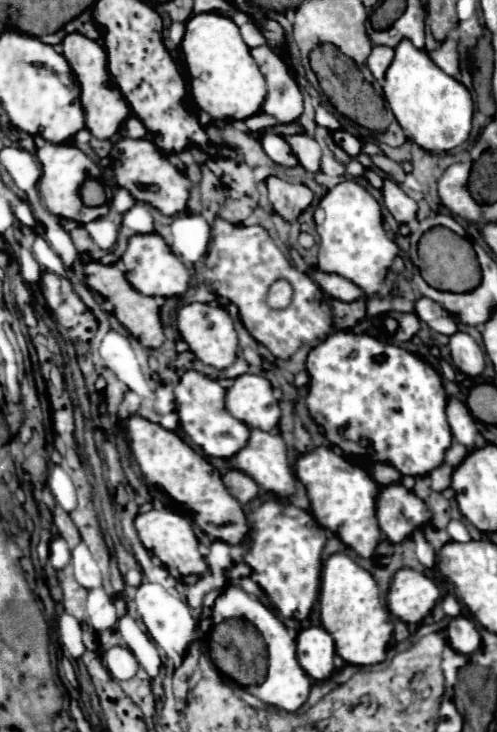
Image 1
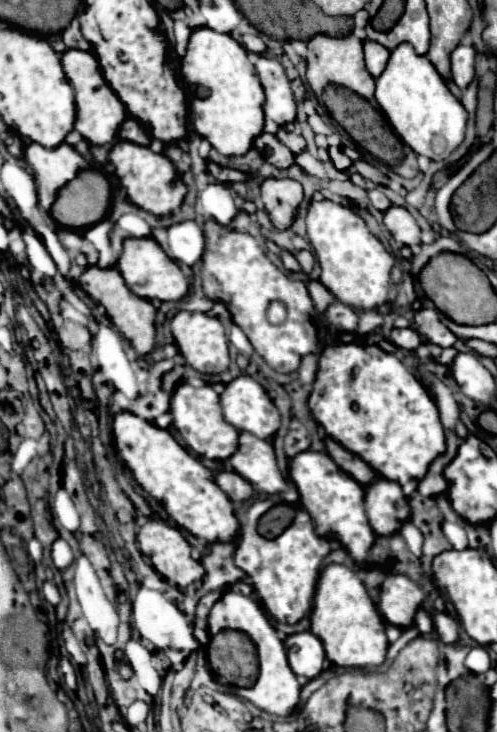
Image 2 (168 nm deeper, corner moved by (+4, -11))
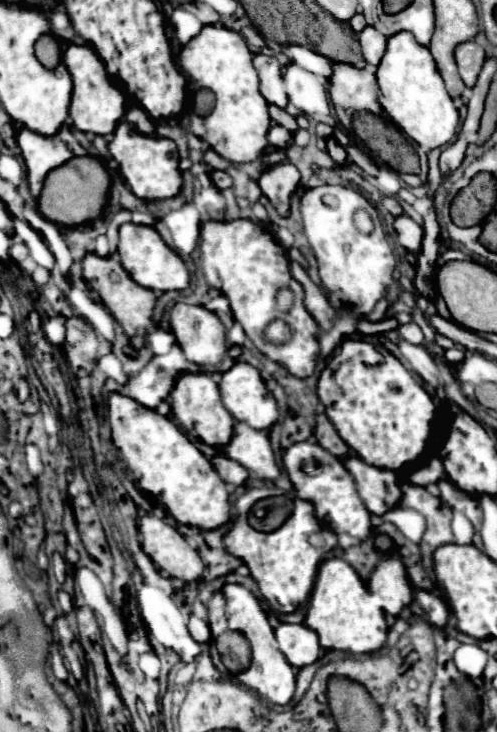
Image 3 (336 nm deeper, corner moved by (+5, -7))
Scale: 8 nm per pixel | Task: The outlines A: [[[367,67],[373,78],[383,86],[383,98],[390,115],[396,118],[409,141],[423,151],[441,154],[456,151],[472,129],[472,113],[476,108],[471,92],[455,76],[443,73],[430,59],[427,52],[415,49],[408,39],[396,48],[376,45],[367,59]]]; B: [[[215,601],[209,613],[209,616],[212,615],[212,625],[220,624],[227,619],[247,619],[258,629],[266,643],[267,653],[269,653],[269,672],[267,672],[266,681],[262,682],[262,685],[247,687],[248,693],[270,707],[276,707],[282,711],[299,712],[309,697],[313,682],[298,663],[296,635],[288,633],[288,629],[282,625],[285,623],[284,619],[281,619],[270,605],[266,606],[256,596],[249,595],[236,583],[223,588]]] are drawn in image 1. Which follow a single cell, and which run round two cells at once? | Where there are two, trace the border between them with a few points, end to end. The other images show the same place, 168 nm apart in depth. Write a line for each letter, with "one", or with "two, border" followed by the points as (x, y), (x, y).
A: two, border (395, 48), (393, 58), (385, 71), (382, 82)
B: one

